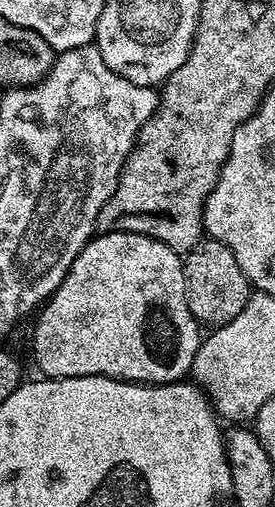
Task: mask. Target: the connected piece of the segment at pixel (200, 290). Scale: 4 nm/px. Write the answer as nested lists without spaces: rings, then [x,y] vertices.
[[[207,238],[197,243],[191,251],[185,252],[186,300],[188,309],[194,320],[203,328],[213,329],[228,325],[240,309],[250,300],[252,288],[244,277],[244,269],[236,265],[236,257],[232,257],[232,249],[215,239]]]

